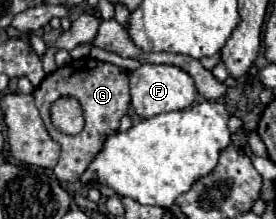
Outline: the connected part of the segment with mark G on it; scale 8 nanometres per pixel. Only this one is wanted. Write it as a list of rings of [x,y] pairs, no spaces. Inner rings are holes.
[[[90,56],[80,58],[80,60],[72,60],[66,66],[58,68],[56,72],[52,72],[50,76],[44,78],[42,86],[38,86],[34,90],[34,100],[36,100],[36,106],[40,110],[40,116],[48,128],[50,136],[62,146],[62,154],[60,154],[60,160],[54,168],[54,174],[62,182],[74,182],[74,180],[80,180],[84,170],[88,170],[92,158],[96,156],[96,152],[100,152],[104,138],[108,138],[108,134],[118,130],[120,118],[128,112],[128,106],[130,106],[128,72],[120,70],[114,64],[98,62]],[[64,96],[76,98],[82,106],[86,126],[78,136],[68,136],[68,134],[56,130],[56,126],[52,126],[52,118],[50,118],[52,102],[56,102],[58,98],[64,98]]]

